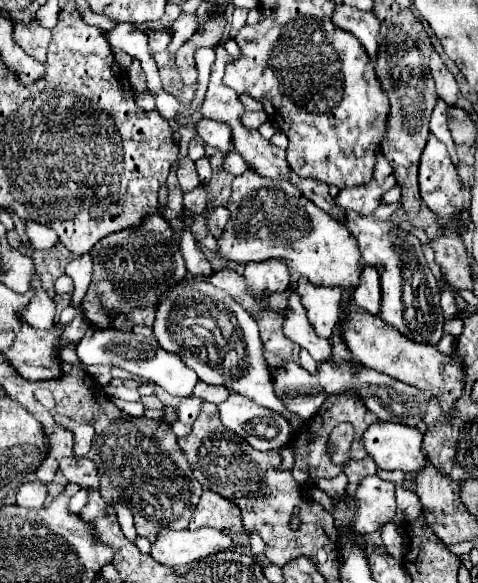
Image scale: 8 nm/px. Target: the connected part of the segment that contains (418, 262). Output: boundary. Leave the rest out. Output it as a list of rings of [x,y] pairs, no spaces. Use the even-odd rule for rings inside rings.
[[[346,212],[348,230],[358,240],[362,260],[378,270],[382,288],[382,308],[380,318],[396,328],[400,334],[414,342],[438,344],[442,338],[444,316],[440,308],[440,288],[432,270],[426,264],[420,240],[408,230],[392,230],[390,222],[378,220],[374,216],[358,216],[356,212]]]

